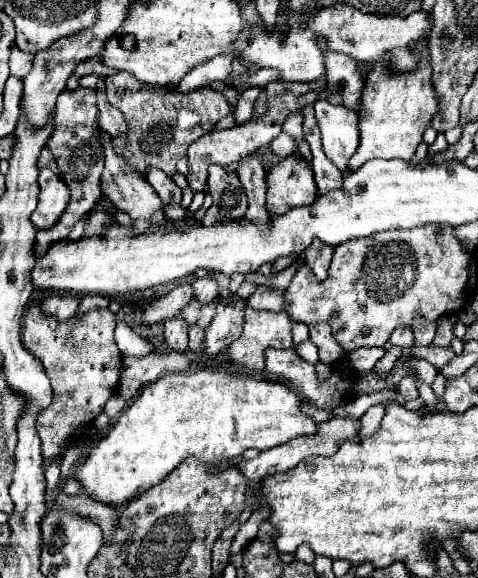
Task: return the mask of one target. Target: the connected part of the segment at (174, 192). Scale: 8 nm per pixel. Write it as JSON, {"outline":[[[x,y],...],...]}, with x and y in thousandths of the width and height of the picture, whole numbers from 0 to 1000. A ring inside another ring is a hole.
{"outline":[[[312,292],[308,313],[328,327],[328,337],[341,344],[341,351],[358,355],[379,351],[379,327],[337,292]]]}

